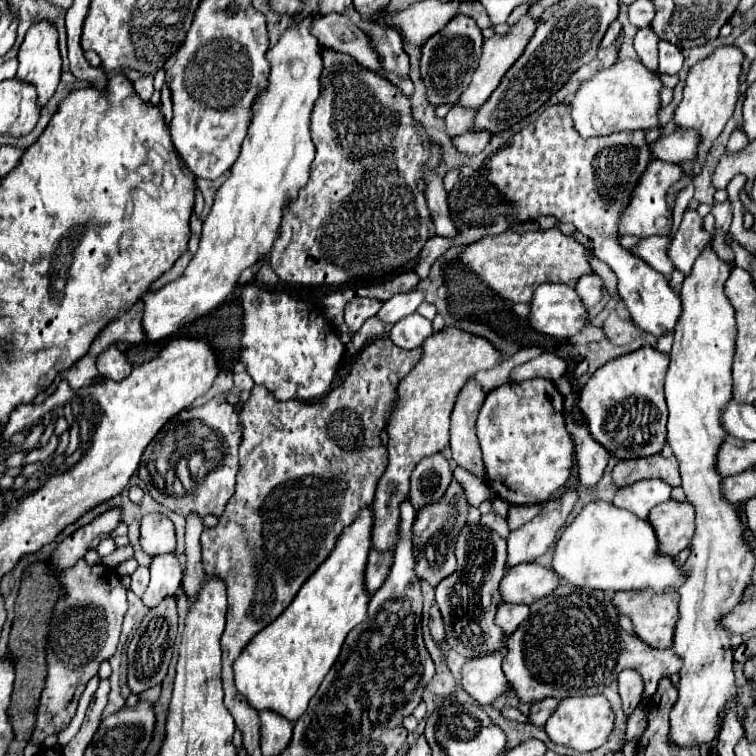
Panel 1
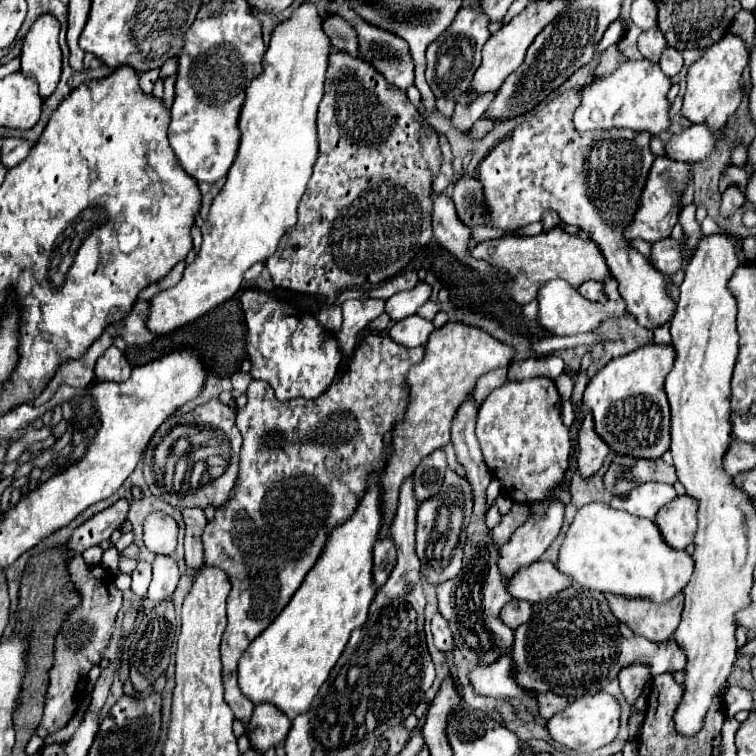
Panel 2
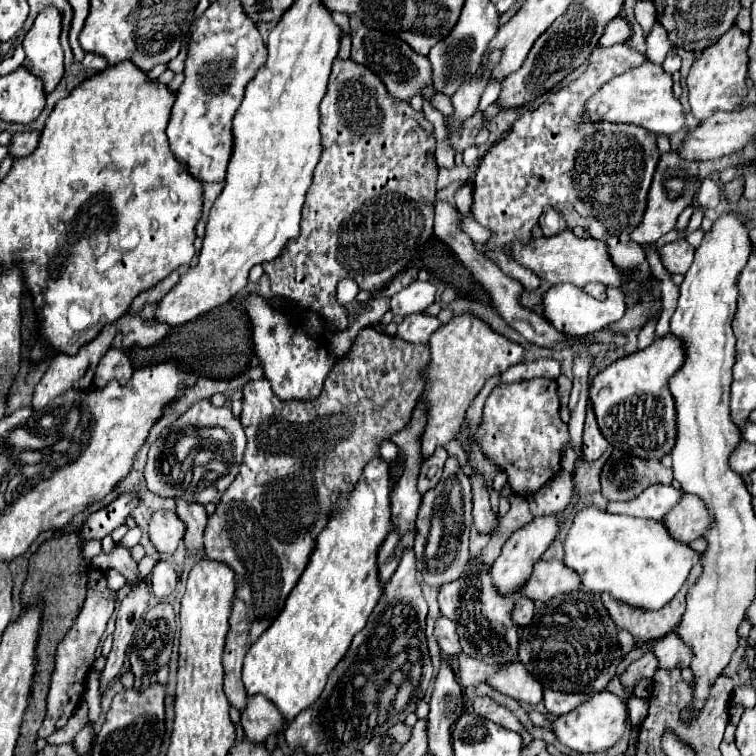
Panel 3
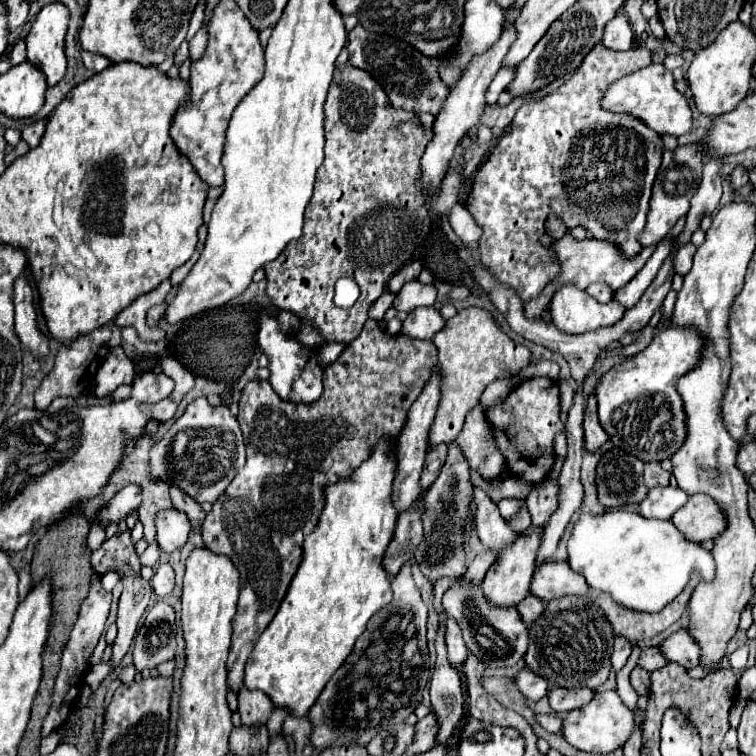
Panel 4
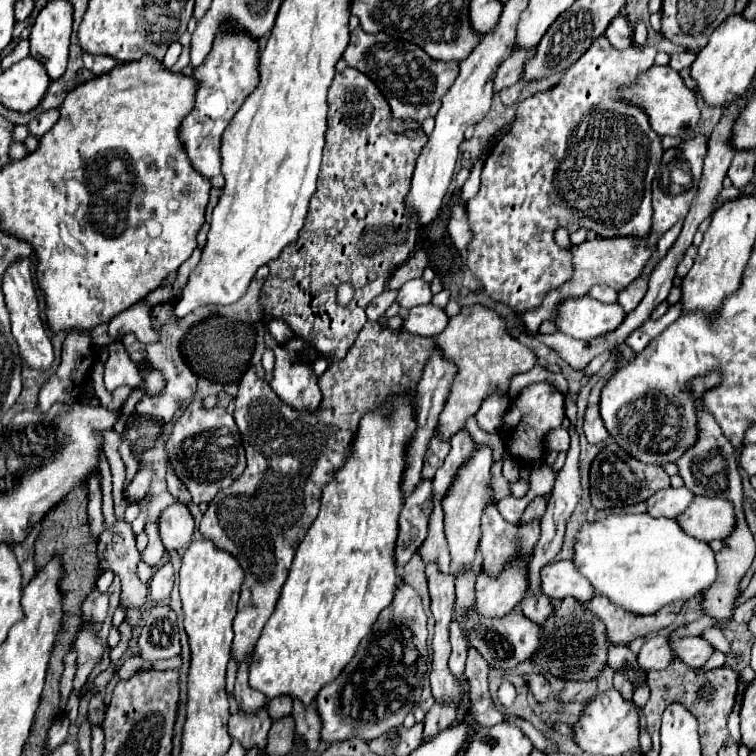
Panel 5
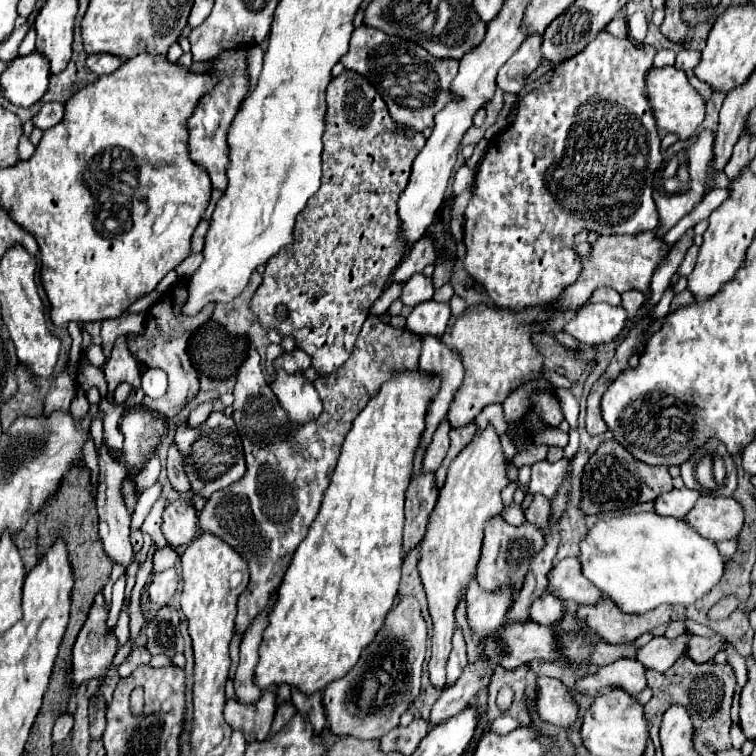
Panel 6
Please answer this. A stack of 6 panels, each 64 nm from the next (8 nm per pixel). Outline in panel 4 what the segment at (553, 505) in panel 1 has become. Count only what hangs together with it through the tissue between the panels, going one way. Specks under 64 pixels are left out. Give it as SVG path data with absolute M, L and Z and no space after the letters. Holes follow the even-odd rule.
M544 524L542 526L530 526L528 530L520 532L520 538L516 538L512 544L508 544L500 558L492 564L492 568L488 570L482 588L488 594L492 606L516 606L520 600L524 600L528 596L528 586L532 580L532 574L536 570L536 554L540 550L542 544L542 536L544 536Z

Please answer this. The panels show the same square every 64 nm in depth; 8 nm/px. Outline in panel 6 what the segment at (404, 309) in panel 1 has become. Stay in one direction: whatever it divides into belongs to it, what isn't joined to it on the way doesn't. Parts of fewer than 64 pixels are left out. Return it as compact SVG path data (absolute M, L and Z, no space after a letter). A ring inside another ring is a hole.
M414 274L402 288L402 294L400 294L400 300L404 306L418 306L422 302L428 302L434 294L434 286L432 286L432 280L426 278L424 274Z

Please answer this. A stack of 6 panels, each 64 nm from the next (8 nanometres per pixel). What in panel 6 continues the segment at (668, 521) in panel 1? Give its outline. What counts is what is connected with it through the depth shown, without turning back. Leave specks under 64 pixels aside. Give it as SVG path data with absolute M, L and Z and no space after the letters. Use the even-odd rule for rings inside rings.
M700 496L684 518L702 538L712 542L736 538L744 526L744 508L734 498Z

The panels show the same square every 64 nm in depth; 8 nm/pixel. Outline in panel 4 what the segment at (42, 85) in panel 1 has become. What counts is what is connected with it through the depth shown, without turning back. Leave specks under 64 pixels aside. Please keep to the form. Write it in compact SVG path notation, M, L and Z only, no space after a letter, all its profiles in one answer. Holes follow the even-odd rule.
M48 4L40 10L28 36L24 38L28 48L28 62L40 68L48 86L58 84L66 74L64 34L68 26L68 8L60 4Z

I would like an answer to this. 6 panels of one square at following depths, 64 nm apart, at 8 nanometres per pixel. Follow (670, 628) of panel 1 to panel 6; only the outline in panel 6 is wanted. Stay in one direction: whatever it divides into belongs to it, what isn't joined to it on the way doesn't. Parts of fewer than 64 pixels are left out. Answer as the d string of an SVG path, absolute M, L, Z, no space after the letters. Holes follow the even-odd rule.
M602 596L592 606L580 606L578 618L584 618L590 630L608 644L622 644L634 642L644 632L652 632L654 628L668 624L672 620L672 612L672 606L658 606L656 610L642 616L624 614L608 596Z

